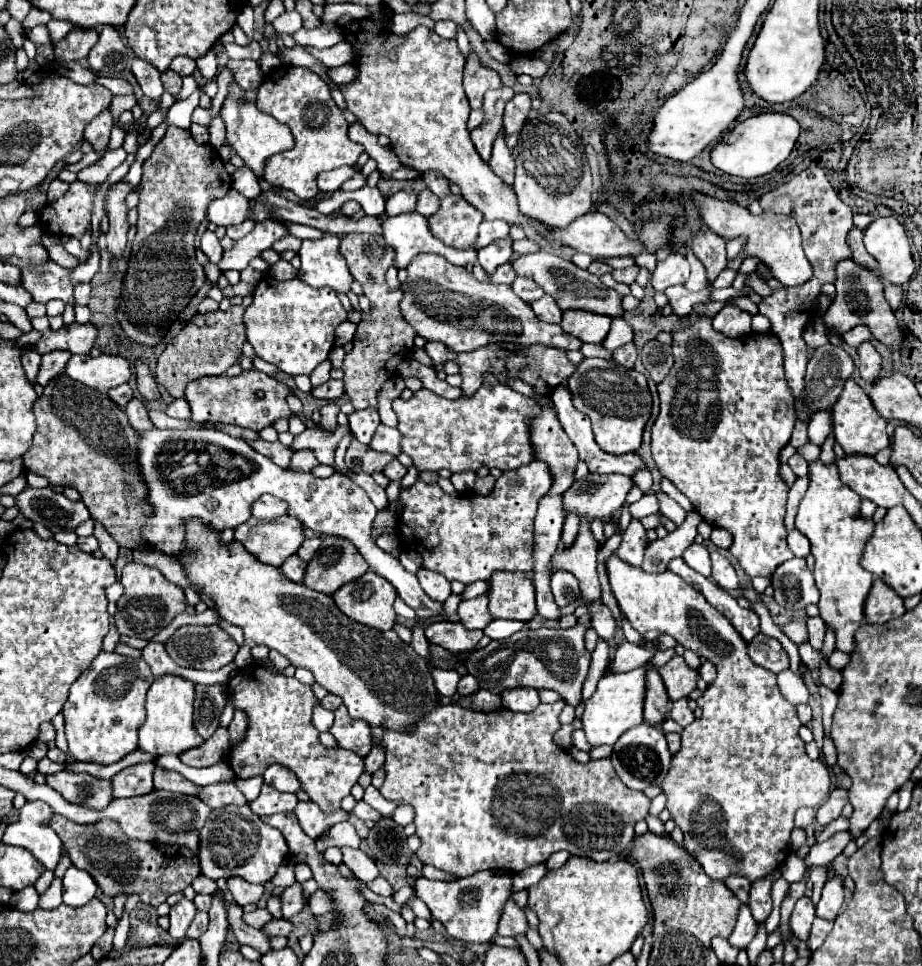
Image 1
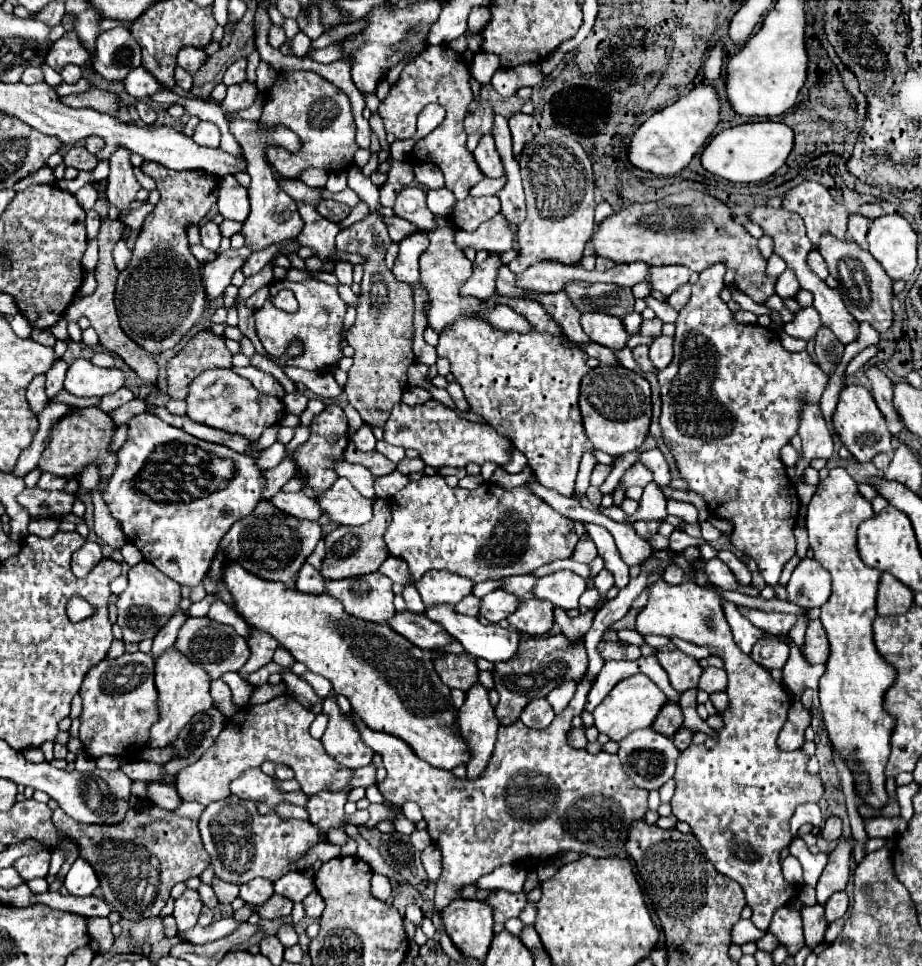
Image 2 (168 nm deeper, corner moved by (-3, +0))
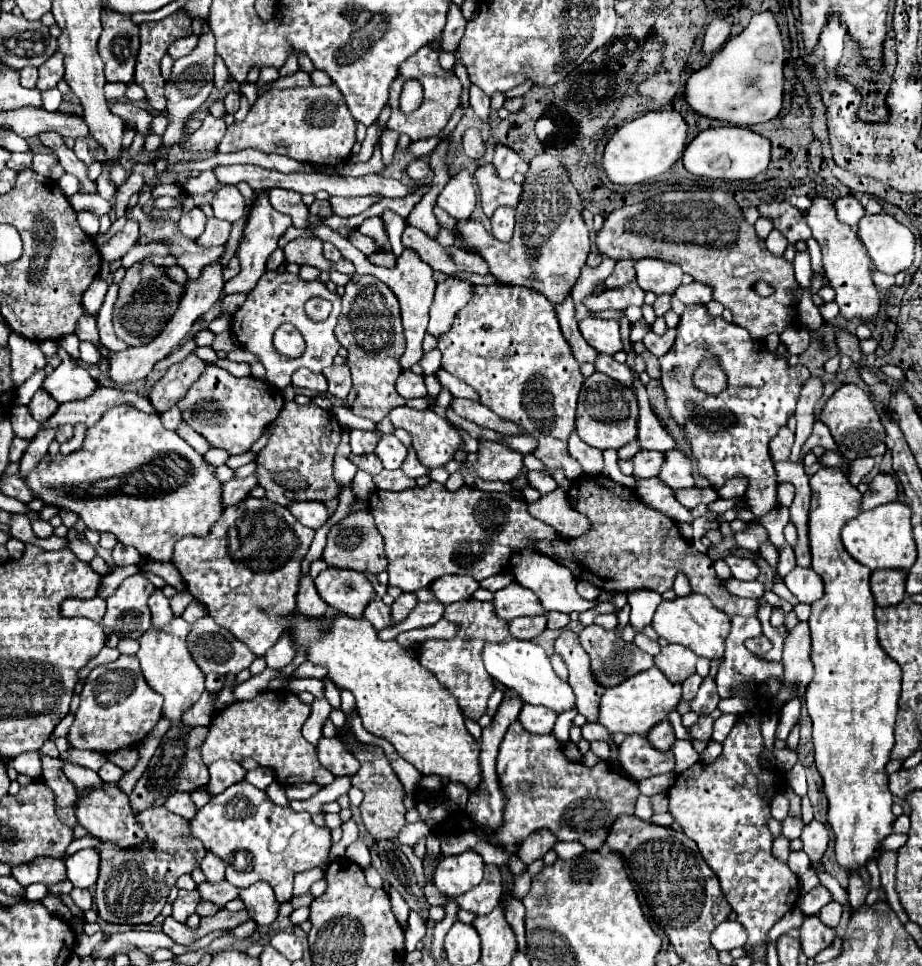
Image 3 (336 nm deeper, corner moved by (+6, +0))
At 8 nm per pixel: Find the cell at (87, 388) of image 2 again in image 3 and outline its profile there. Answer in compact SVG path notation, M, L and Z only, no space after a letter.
M58 344L57 354L61 364L43 380L43 388L61 404L69 400L85 400L97 390L97 382L91 374L79 366L75 360Z

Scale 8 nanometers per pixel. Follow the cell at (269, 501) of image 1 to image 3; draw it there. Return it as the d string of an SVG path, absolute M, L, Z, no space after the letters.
M293 502L289 504L289 512L303 524L317 530L321 524L327 522L329 514L323 502Z

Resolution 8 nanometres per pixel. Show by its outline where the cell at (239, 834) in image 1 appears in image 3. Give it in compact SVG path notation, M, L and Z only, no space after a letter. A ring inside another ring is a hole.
M245 780L211 796L209 804L197 810L197 816L191 820L191 836L201 840L205 850L221 856L227 868L225 878L233 886L247 888L257 880L265 880L273 886L277 902L289 902L293 876L327 864L331 850L329 828L315 826L307 812L293 812L291 808L275 806L263 790ZM273 834L275 852L271 848Z

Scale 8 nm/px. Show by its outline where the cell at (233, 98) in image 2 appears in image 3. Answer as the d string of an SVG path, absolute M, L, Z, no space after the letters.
M211 114L203 120L203 126L195 130L189 140L185 142L185 150L199 150L199 152L209 152L219 146L223 134L225 134L225 116L223 118L213 118Z

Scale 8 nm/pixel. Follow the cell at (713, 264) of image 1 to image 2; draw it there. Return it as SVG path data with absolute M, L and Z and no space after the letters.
M722 264L700 272L698 282L692 284L690 302L678 314L674 360L658 372L662 388L660 426L676 458L680 476L688 482L690 490L706 498L710 514L734 522L732 544L756 560L766 584L774 588L776 598L784 598L786 602L786 586L780 584L780 572L788 558L796 554L794 524L800 512L800 500L780 460L780 448L798 432L802 406L820 402L828 376L812 362L806 350L784 350L774 330L758 324L738 324L730 308L720 300L724 272L726 268Z

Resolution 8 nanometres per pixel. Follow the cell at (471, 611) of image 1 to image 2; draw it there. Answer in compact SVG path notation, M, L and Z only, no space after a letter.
M494 590L482 598L480 614L486 616L492 624L496 624L496 622L508 618L512 612L516 612L520 602L522 602L522 598L506 592L506 590Z

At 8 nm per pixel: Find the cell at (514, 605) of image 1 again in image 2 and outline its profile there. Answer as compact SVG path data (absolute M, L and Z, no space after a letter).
M524 598L522 608L508 616L508 624L522 632L524 636L542 636L550 632L554 624L554 606L546 604L546 600Z

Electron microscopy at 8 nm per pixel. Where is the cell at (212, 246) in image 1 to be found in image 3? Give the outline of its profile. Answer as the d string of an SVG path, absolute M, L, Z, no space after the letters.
M193 208L189 214L181 216L179 228L181 228L181 232L185 232L185 236L199 238L205 232L205 222L207 222L207 218L205 218L203 210L201 208Z

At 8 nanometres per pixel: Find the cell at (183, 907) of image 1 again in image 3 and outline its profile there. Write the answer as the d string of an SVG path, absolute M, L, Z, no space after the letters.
M179 890L179 896L177 900L173 902L173 918L177 922L185 922L197 908L197 904L201 902L199 894L193 890L193 892L187 892L187 890Z

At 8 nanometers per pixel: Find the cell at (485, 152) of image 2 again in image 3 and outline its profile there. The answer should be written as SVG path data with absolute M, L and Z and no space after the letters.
M479 164L473 172L473 178L475 178L475 188L481 196L481 206L485 216L491 218L491 214L499 206L511 206L511 208L517 206L521 196L521 186L515 184L513 180L501 180L493 164Z

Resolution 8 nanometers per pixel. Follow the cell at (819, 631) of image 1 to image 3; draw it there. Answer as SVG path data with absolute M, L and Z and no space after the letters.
M799 622L793 630L789 630L785 638L785 648L783 648L783 664L785 664L785 674L783 682L797 682L799 684L799 698L805 694L805 686L813 678L813 664L809 660L809 624Z

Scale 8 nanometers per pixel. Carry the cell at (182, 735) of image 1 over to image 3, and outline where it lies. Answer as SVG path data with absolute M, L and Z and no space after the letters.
M181 616L173 618L173 622L169 626L165 626L163 630L155 630L149 628L141 638L141 648L137 652L137 658L141 662L141 670L143 676L147 680L147 684L163 696L163 718L167 718L169 722L179 722L183 718L183 712L187 708L191 708L201 694L205 692L205 674L197 668L197 664L193 662L189 650L187 650L187 632L191 630L191 624L185 622Z

